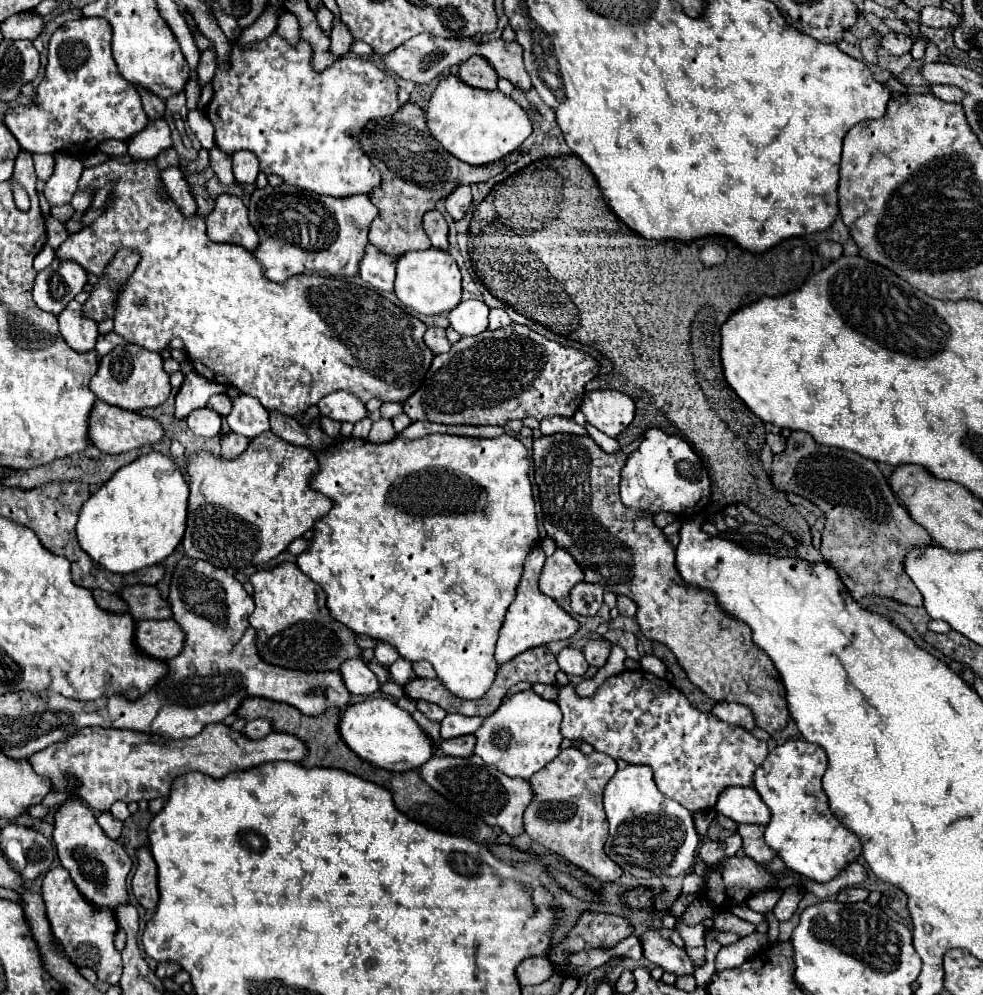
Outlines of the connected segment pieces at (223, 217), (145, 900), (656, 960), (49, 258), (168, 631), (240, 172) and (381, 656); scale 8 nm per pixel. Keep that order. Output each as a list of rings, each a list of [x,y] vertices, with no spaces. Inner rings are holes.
[[[219,196],[215,200],[215,210],[207,216],[205,222],[207,236],[213,242],[239,244],[249,252],[259,246],[259,236],[247,218],[247,206],[237,196]]]
[[[141,846],[137,850],[137,870],[131,882],[133,894],[137,896],[139,904],[145,910],[155,910],[157,900],[159,900],[159,890],[157,890],[157,864],[151,856],[149,846]]]
[[[659,930],[645,932],[641,936],[641,946],[643,956],[653,964],[663,966],[667,972],[675,972],[677,976],[695,972],[695,964],[687,958],[685,950],[675,946],[669,938],[663,938]]]
[[[45,244],[46,248],[43,248],[37,256],[35,256],[33,261],[33,267],[37,272],[45,269],[51,262],[55,259],[55,251],[53,248],[49,248],[48,244]]]
[[[175,620],[135,622],[135,646],[151,658],[169,660],[183,650],[183,632]]]
[[[235,152],[233,156],[233,176],[237,184],[253,184],[259,174],[259,160],[251,152]]]
[[[377,642],[373,654],[375,654],[375,660],[377,660],[381,666],[391,666],[391,664],[399,658],[399,654],[395,652],[395,648],[393,648],[391,644],[385,644],[385,642]]]

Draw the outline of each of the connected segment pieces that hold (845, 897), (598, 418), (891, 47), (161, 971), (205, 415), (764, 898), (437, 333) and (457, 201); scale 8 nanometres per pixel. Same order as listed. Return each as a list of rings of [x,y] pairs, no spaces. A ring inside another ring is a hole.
[[[845,888],[837,894],[837,900],[839,902],[865,902],[867,896],[869,896],[869,892],[863,888]]]
[[[595,390],[585,394],[581,412],[585,414],[587,422],[615,438],[631,424],[635,416],[635,404],[619,390]]]
[[[891,32],[887,36],[881,36],[881,46],[893,56],[901,56],[901,54],[907,54],[911,50],[913,40],[909,36],[905,36],[905,34]]]
[[[168,962],[158,964],[155,974],[157,974],[158,978],[164,979],[172,977],[179,971],[181,971],[181,967],[178,964]]]
[[[201,408],[201,410],[195,410],[189,414],[187,426],[197,436],[205,436],[205,438],[217,436],[221,430],[221,416],[209,408]]]
[[[779,887],[772,888],[771,890],[760,892],[750,897],[747,900],[747,904],[753,911],[765,914],[774,909],[782,893],[783,890]]]
[[[433,326],[433,328],[429,328],[425,332],[425,344],[431,348],[433,354],[449,352],[449,348],[451,348],[451,344],[449,344],[449,340],[445,336],[445,328],[437,328],[437,326]]]
[[[459,186],[459,188],[447,198],[445,208],[447,208],[447,212],[449,212],[455,220],[461,220],[461,218],[467,214],[467,210],[469,210],[471,200],[473,200],[471,188],[469,188],[469,186]]]

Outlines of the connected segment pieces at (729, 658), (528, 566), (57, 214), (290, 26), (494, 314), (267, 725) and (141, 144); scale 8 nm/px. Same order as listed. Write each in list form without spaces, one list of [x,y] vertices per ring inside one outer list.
[[[551,434],[533,438],[533,468],[535,482],[539,486],[539,500],[543,508],[543,526],[547,536],[555,540],[557,548],[567,550],[585,574],[585,582],[601,584],[605,590],[629,596],[637,604],[637,622],[641,632],[671,648],[689,680],[699,686],[707,696],[717,702],[739,702],[753,710],[757,728],[773,734],[787,726],[789,710],[785,704],[785,686],[771,662],[771,658],[755,648],[751,628],[747,624],[727,616],[713,592],[701,592],[701,588],[683,582],[675,568],[675,548],[667,540],[661,528],[653,524],[649,512],[635,512],[619,500],[619,472],[627,454],[617,450],[609,454],[601,450],[593,438],[577,434]]]
[[[541,538],[533,544],[531,552],[527,554],[527,560],[523,562],[523,576],[519,580],[519,588],[517,588],[517,596],[513,600],[513,604],[507,610],[507,616],[503,620],[503,626],[499,630],[499,640],[495,646],[495,660],[499,664],[515,658],[517,654],[553,642],[553,640],[565,640],[571,634],[577,632],[579,624],[575,618],[571,618],[553,598],[547,598],[545,594],[539,592],[539,574],[545,562],[545,554],[541,550]]]
[[[71,204],[51,207],[51,215],[61,222],[68,221],[72,217],[73,213],[74,209]]]
[[[283,12],[283,18],[279,18],[279,26],[277,26],[277,32],[289,40],[291,44],[295,44],[301,36],[299,36],[299,24],[297,24],[297,18],[291,14],[291,12]]]
[[[495,308],[489,312],[489,330],[499,330],[499,328],[509,326],[509,324],[511,324],[511,318],[507,316],[505,310]]]
[[[253,720],[253,722],[247,722],[245,724],[245,728],[241,730],[241,734],[243,736],[247,736],[247,738],[253,738],[253,740],[257,740],[257,738],[263,738],[265,734],[269,734],[271,732],[271,722],[267,720]]]
[[[165,119],[149,121],[147,128],[126,141],[127,154],[133,160],[151,160],[161,150],[173,148],[171,131]]]

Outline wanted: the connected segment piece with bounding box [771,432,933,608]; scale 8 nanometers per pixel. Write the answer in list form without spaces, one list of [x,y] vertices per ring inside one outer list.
[[[791,432],[787,440],[787,450],[775,456],[773,460],[771,480],[777,490],[801,494],[803,498],[811,500],[813,504],[819,506],[819,510],[825,512],[827,522],[823,528],[819,550],[825,562],[837,570],[841,582],[845,584],[845,588],[855,600],[861,600],[863,596],[869,596],[869,594],[877,594],[915,608],[923,602],[921,594],[917,592],[917,586],[911,582],[911,578],[903,568],[903,560],[911,548],[927,548],[933,544],[933,540],[917,522],[913,522],[909,512],[895,500],[889,482],[885,480],[885,476],[881,474],[879,466],[873,460],[867,460],[867,458],[863,460],[863,456],[849,450],[821,446],[807,432]]]

